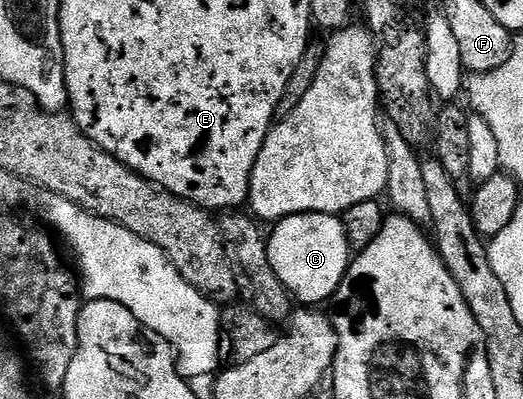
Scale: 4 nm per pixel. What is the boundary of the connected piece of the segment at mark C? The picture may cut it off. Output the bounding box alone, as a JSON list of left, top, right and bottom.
[268,213,351,305]

